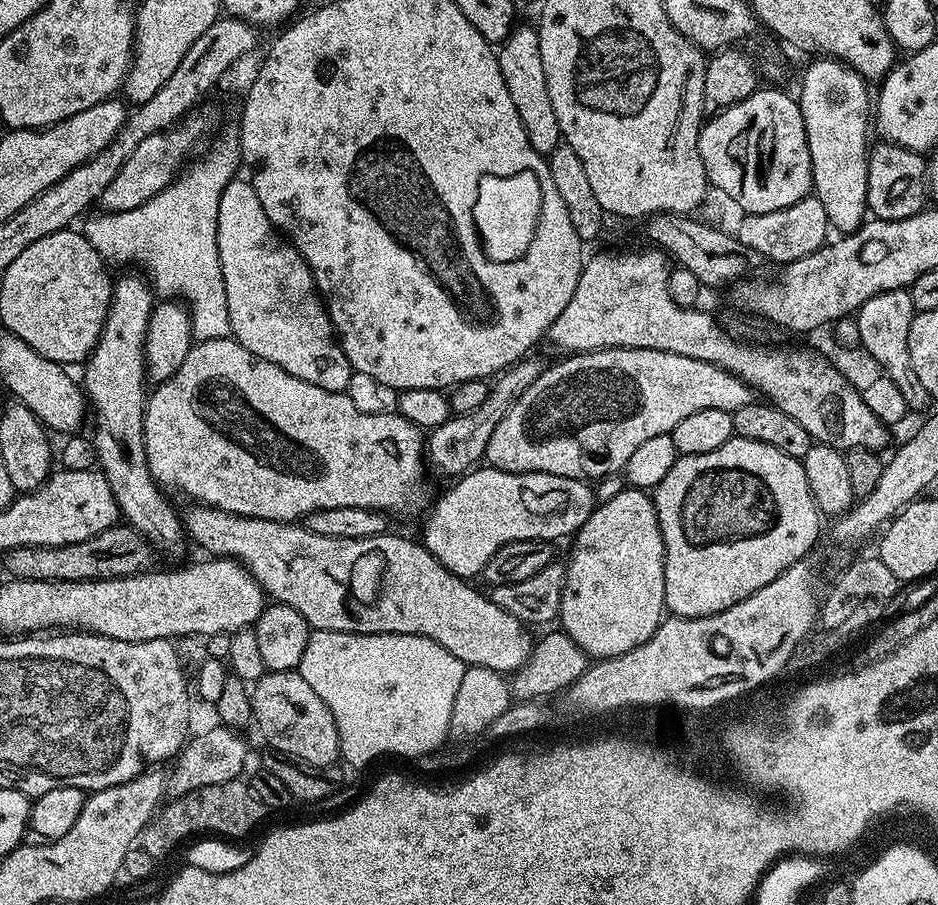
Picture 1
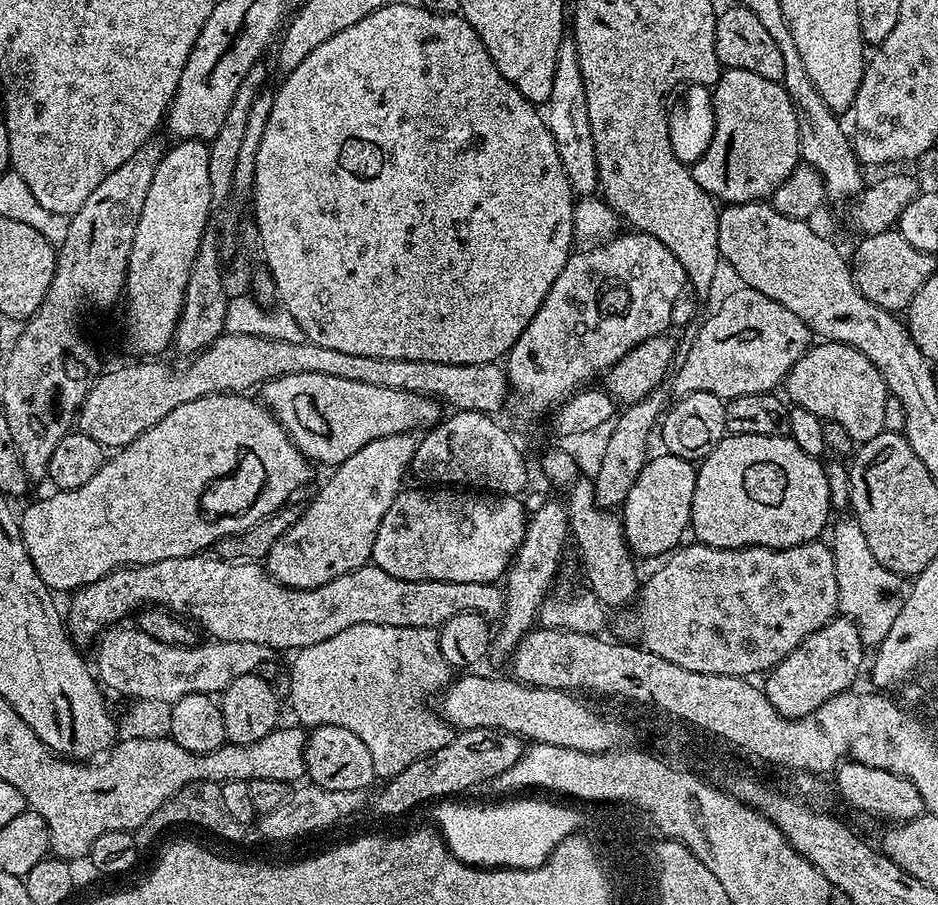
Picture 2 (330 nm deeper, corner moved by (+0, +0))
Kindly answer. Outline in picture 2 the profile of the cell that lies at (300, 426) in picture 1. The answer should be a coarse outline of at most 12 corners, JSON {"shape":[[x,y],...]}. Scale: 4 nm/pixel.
{"shape":[[248,394],[174,406],[18,519],[42,582],[194,556],[313,465]]}

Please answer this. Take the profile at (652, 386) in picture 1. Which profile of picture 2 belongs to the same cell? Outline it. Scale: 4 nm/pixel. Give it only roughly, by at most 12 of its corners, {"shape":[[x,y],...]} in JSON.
{"shape":[[813,343],[782,388],[853,442],[885,431],[890,397],[866,354]]}

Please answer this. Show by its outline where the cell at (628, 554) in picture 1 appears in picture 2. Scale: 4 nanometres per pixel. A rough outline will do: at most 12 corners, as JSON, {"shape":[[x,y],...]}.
{"shape":[[653,455],[622,505],[636,558],[671,553],[692,523],[697,465]]}

